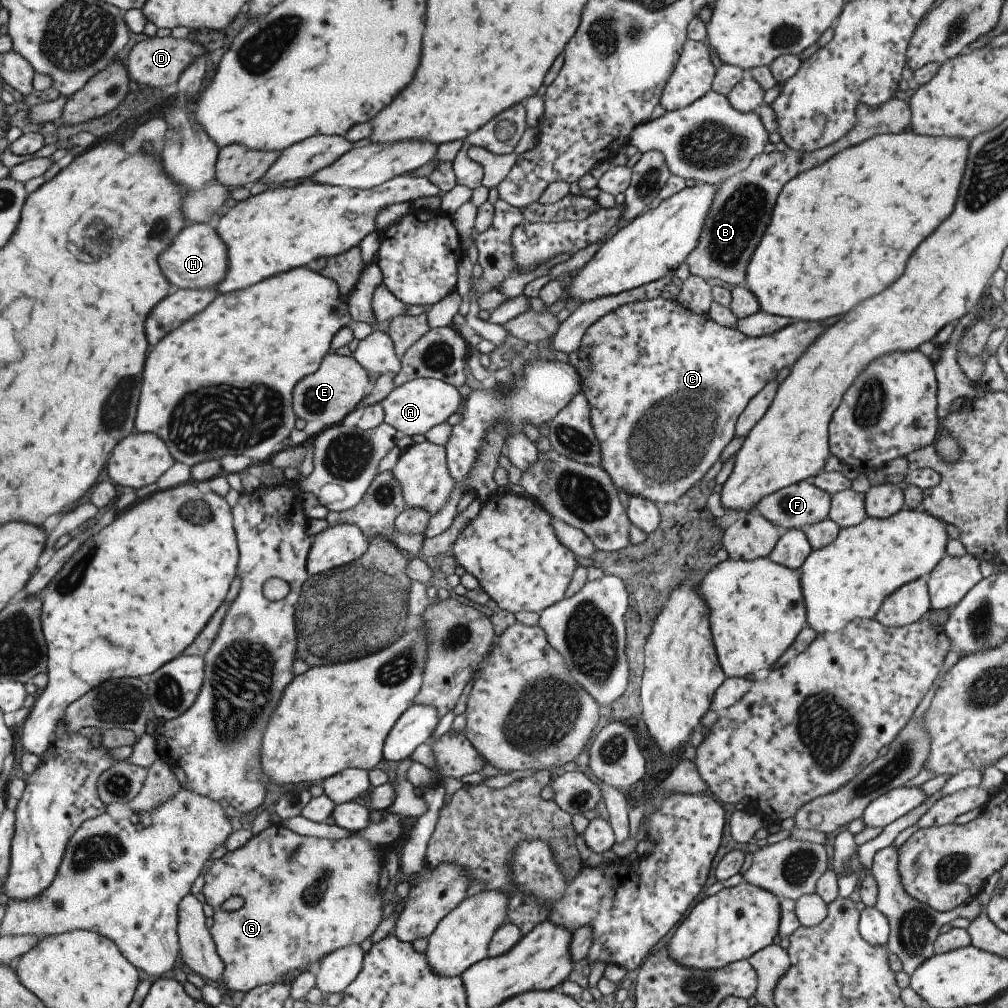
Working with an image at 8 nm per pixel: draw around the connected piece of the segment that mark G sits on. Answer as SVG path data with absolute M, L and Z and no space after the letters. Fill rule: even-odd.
M397 816L379 823L370 821L364 830L335 841L303 837L285 826L273 824L253 836L243 847L227 851L213 860L203 876L201 893L204 902L213 909L209 934L216 955L224 964L221 982L227 989L246 993L257 986L286 982L289 972L313 971L315 963L327 954L336 949L360 945L366 938L370 938L382 920L382 909L385 906L382 898L383 857L379 858L373 848L393 842L399 832L401 828ZM231 896L239 896L243 904L239 910L227 912L221 908L221 904Z

